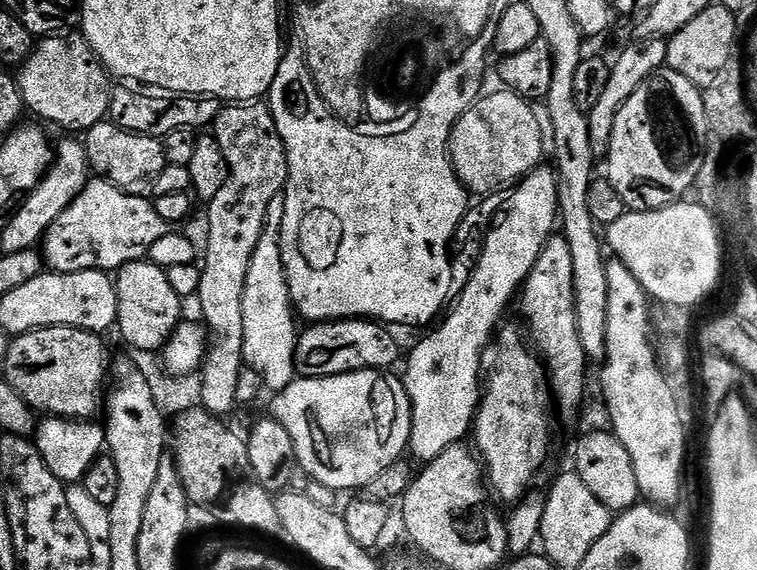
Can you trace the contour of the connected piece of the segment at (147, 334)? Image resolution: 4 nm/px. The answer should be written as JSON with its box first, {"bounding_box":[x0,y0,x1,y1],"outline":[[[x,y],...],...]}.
{"bounding_box":[114,258,182,353],"outline":[[[147,258],[135,260],[119,268],[115,273],[114,283],[118,294],[115,327],[120,328],[121,338],[140,352],[159,353],[172,337],[173,330],[182,323],[182,298],[174,294],[174,289],[170,287],[167,271]]]}

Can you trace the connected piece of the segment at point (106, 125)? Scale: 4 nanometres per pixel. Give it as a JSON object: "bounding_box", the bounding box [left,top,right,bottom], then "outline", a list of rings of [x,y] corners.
{"bounding_box":[82,118,168,197],"outline":[[[108,118],[83,133],[82,143],[88,155],[89,169],[127,196],[147,197],[156,187],[158,174],[162,174],[168,165],[163,143],[157,137],[122,130]]]}

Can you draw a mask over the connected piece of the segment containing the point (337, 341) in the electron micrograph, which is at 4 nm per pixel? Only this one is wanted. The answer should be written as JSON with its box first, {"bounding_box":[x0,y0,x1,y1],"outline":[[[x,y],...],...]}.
{"bounding_box":[294,318,401,377],"outline":[[[357,318],[354,320],[325,320],[313,323],[311,326],[299,333],[296,338],[296,349],[294,350],[294,366],[297,377],[306,376],[337,376],[347,372],[361,372],[362,370],[374,370],[382,372],[392,370],[396,363],[401,363],[400,344],[391,336],[389,329],[385,325],[367,318]]]}

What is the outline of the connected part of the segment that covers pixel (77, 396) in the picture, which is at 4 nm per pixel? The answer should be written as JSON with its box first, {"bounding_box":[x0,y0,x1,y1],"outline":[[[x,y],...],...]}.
{"bounding_box":[3,328,110,421],"outline":[[[39,328],[30,330],[21,336],[11,337],[8,353],[6,354],[6,370],[3,379],[37,413],[45,417],[58,416],[66,420],[91,421],[96,411],[102,408],[106,396],[106,377],[110,372],[110,355],[104,349],[99,335],[87,332],[81,328]]]}

